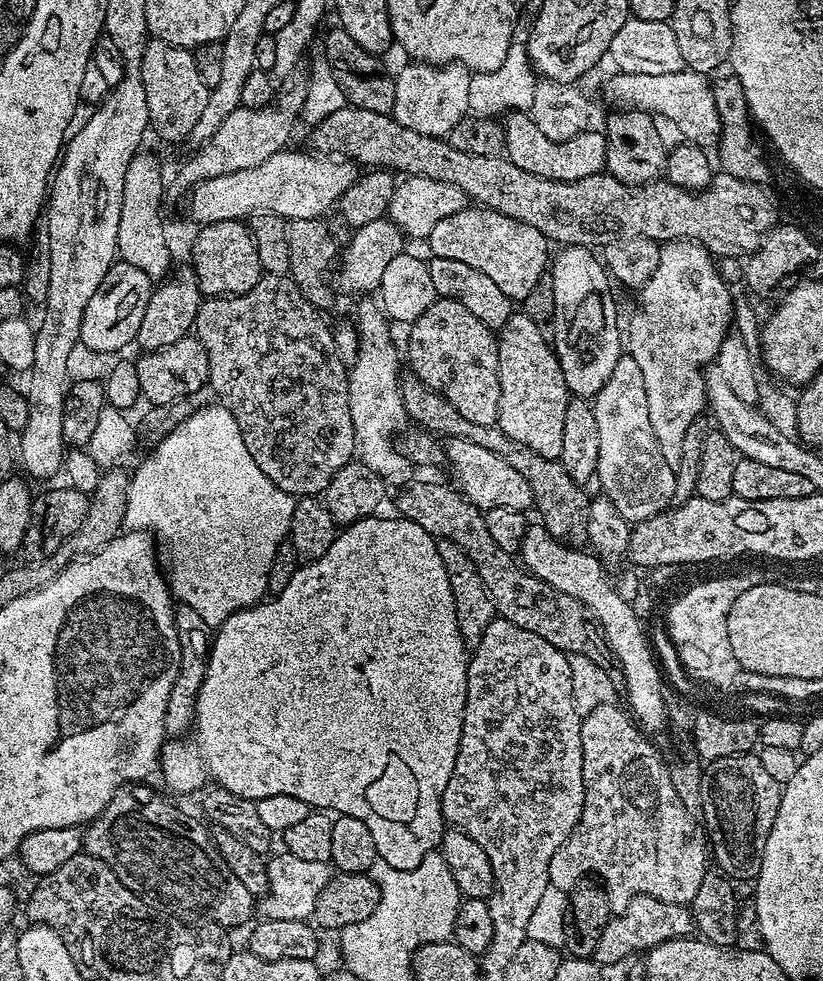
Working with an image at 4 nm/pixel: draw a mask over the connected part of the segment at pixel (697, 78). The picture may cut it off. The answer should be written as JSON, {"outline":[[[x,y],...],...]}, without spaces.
{"outline":[[[617,71],[608,80],[604,96],[620,110],[639,110],[652,116],[670,118],[678,130],[682,130],[685,141],[693,146],[715,145],[720,139],[720,119],[714,106],[712,84],[698,72],[675,72],[674,74],[626,74]]]}

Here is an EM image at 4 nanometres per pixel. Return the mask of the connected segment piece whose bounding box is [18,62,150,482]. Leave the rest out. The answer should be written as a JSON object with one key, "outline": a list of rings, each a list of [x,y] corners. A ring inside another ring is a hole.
{"outline":[[[128,62],[124,65],[122,82],[111,85],[108,95],[95,105],[92,117],[86,128],[75,134],[65,143],[58,167],[50,180],[50,195],[46,200],[46,231],[50,242],[49,288],[42,299],[44,305],[44,325],[36,328],[34,342],[34,366],[27,373],[28,409],[30,419],[18,433],[18,460],[36,480],[51,481],[52,475],[64,467],[66,445],[62,434],[64,402],[69,399],[69,385],[64,384],[64,364],[72,343],[80,343],[82,314],[90,306],[90,298],[98,294],[102,278],[112,268],[117,259],[119,214],[122,210],[123,182],[127,167],[136,153],[141,151],[140,143],[144,140],[144,131],[149,131],[146,90],[142,87],[142,74],[139,63]]]}

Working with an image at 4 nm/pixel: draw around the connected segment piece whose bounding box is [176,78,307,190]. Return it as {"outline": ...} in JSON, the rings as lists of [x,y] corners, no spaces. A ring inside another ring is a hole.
{"outline":[[[292,78],[283,81],[284,89],[277,91],[274,103],[266,108],[238,107],[214,130],[214,136],[199,145],[196,153],[185,162],[176,176],[176,184],[184,190],[191,189],[192,185],[200,184],[203,180],[218,178],[222,174],[234,174],[238,170],[250,170],[276,152],[285,151],[288,139],[292,136],[292,123],[303,113],[304,99],[307,90],[303,79],[292,81]]]}

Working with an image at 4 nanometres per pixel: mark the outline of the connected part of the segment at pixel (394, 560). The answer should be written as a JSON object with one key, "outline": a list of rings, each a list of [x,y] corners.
{"outline":[[[373,514],[367,520],[359,520],[357,524],[347,525],[337,535],[335,542],[330,546],[330,550],[326,550],[326,554],[322,554],[322,558],[309,560],[303,566],[297,567],[296,572],[290,578],[290,582],[286,582],[286,586],[281,592],[275,593],[271,598],[265,599],[261,603],[252,605],[251,608],[244,608],[242,611],[234,613],[230,618],[226,618],[226,622],[222,622],[219,628],[215,629],[210,640],[208,664],[204,667],[204,679],[200,681],[200,688],[196,691],[194,731],[191,733],[191,736],[193,735],[192,741],[189,744],[165,743],[160,754],[158,768],[161,773],[164,771],[164,784],[172,792],[198,791],[197,793],[199,793],[209,783],[209,781],[207,782],[209,776],[213,785],[230,790],[230,794],[236,794],[247,800],[258,801],[262,798],[270,798],[272,794],[288,794],[290,798],[302,798],[302,802],[306,802],[313,809],[331,810],[333,813],[342,816],[358,818],[358,822],[366,822],[370,835],[374,837],[374,846],[379,859],[384,860],[390,866],[394,866],[394,870],[414,870],[414,866],[418,866],[422,862],[422,858],[426,858],[426,854],[439,849],[440,841],[444,839],[446,821],[440,803],[442,802],[442,794],[446,790],[446,782],[450,782],[450,774],[454,770],[454,762],[458,758],[458,750],[460,749],[470,652],[469,649],[464,647],[464,640],[460,637],[458,618],[454,614],[454,594],[450,594],[450,578],[446,578],[446,566],[442,566],[442,558],[436,549],[434,537],[426,530],[422,530],[422,526],[418,526],[409,520],[403,518],[379,520],[378,517],[379,515]]]}

